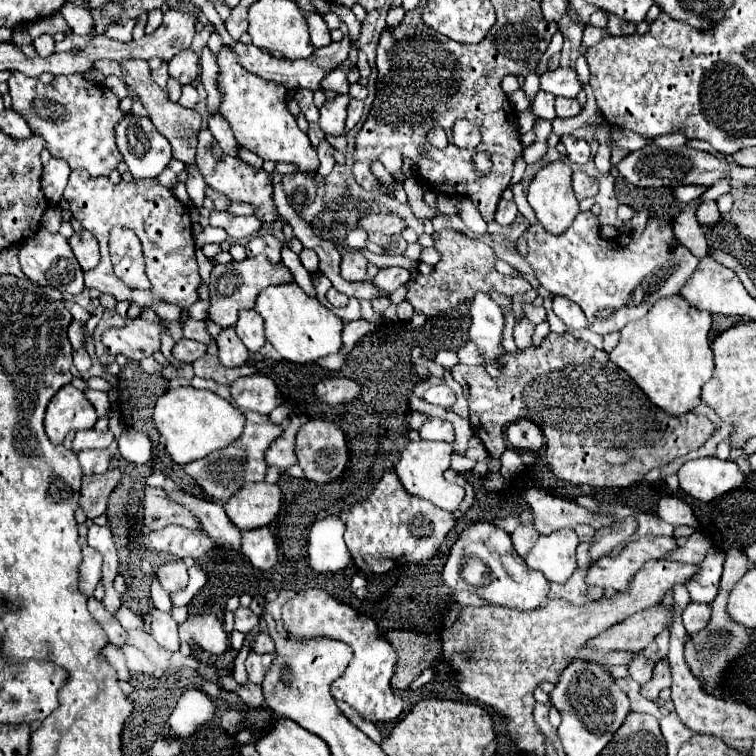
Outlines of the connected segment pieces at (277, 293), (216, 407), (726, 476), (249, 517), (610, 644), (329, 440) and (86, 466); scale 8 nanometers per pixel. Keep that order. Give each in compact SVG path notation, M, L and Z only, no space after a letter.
M295 282L271 286L261 292L255 302L255 312L265 320L267 340L289 362L307 364L341 350L341 318L337 318L333 310L323 306L317 298L307 296Z
M193 386L167 390L155 404L153 420L157 430L165 438L165 450L177 464L185 464L203 458L213 450L225 448L229 442L241 436L245 424L245 416L227 400L219 398L211 390L197 390Z
M699 458L685 462L679 472L679 486L689 496L709 502L745 482L745 474L731 460Z
M265 482L243 486L241 492L233 494L223 506L229 520L241 530L255 530L267 526L279 512L281 506L279 486L269 486Z
M657 604L653 610L641 610L627 620L607 628L603 634L595 636L589 646L599 650L631 650L639 652L643 650L659 632L663 632L669 626L671 618L671 606L663 608L663 604Z
M311 418L297 430L295 454L297 454L297 464L305 472L305 478L313 480L313 482L331 482L331 480L339 478L347 466L345 436L343 436L341 428L337 428L333 422L327 422L327 420Z
M113 442L107 450L85 450L85 452L79 452L77 456L79 456L83 476L103 474L109 470L109 460L117 456L117 442Z

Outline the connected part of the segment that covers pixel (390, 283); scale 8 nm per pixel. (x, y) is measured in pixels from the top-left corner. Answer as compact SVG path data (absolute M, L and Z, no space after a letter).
M381 268L373 278L375 288L387 298L391 298L393 292L401 288L405 282L409 282L409 270L405 268Z

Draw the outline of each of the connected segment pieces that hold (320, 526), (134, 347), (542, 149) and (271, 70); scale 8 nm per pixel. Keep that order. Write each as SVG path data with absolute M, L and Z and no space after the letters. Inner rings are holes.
M339 518L317 520L307 542L307 564L317 574L337 572L351 564L351 552L343 542L345 524Z
M141 318L121 326L109 328L103 332L101 340L105 346L105 354L109 356L125 356L129 360L143 360L159 350L161 328L153 322L145 322Z
M543 120L541 124L535 126L535 132L537 132L537 140L530 146L523 150L522 157L527 166L530 166L541 159L547 150L547 139L552 132L551 122L549 120ZM543 130L543 132L541 132Z
M345 36L341 42L331 42L329 46L325 48L317 48L313 58L307 58L307 60L299 60L299 62L291 62L291 60L285 60L285 58L273 58L271 54L259 50L257 46L253 44L243 44L243 42L233 42L233 50L237 52L239 56L239 62L241 66L245 66L247 70L255 70L253 74L261 74L263 78L269 78L273 82L281 82L285 84L287 88L311 88L311 90L317 90L323 76L329 74L331 70L335 70L349 54L349 36Z

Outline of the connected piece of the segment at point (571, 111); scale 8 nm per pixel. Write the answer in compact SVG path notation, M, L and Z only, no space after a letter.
M557 96L555 98L555 110L557 110L559 118L571 118L571 116L577 116L581 112L581 104L577 98Z

